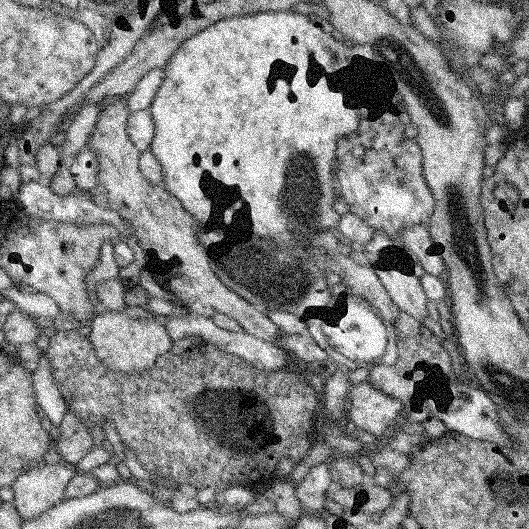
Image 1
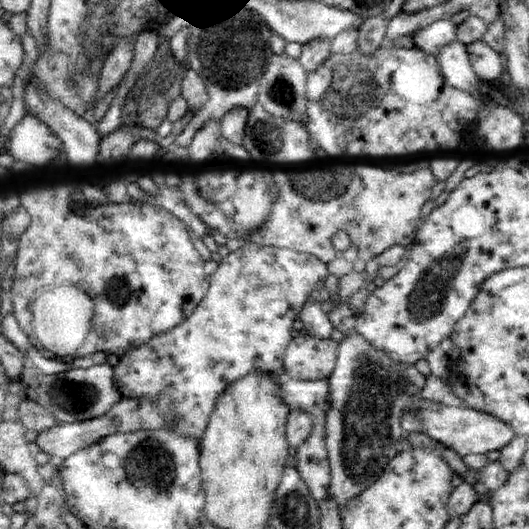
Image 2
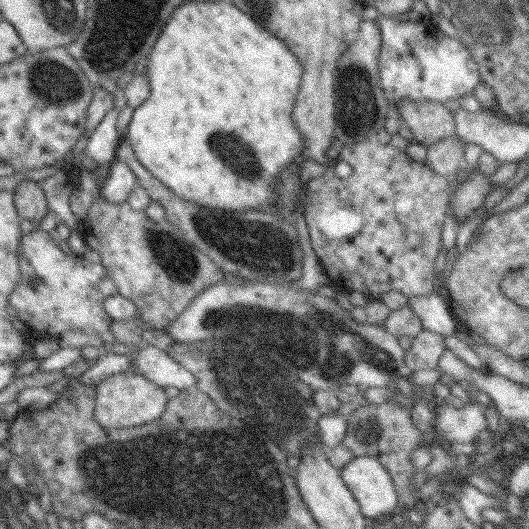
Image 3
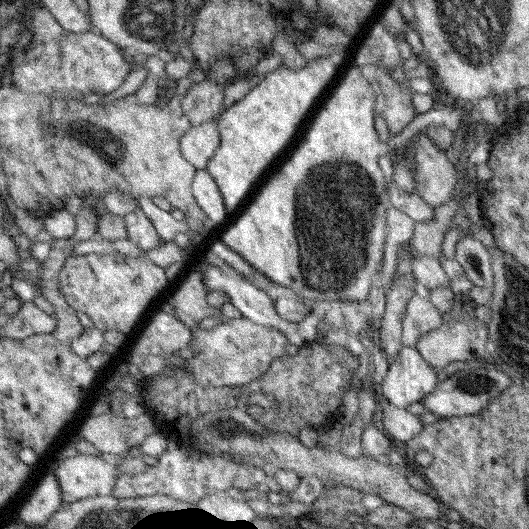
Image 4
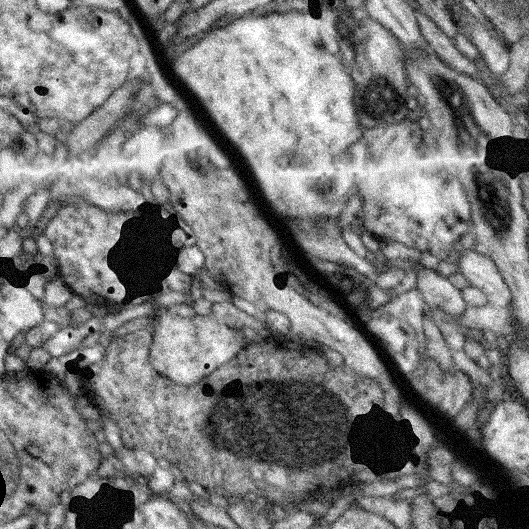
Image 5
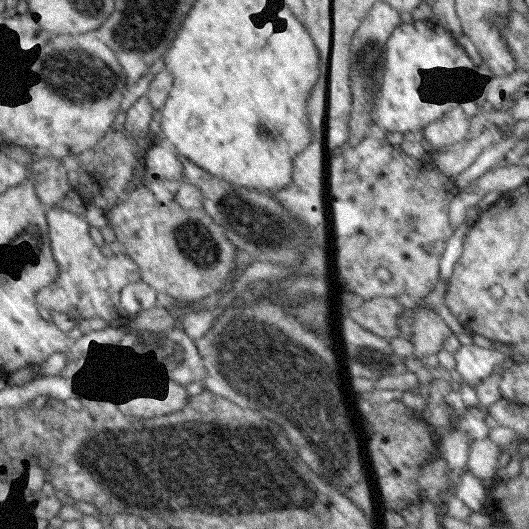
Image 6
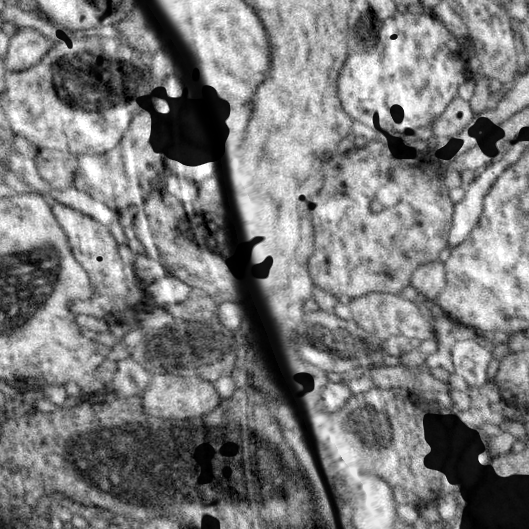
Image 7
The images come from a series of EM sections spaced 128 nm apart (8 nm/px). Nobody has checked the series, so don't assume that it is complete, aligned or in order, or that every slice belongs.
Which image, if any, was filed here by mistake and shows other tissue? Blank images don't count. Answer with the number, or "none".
2

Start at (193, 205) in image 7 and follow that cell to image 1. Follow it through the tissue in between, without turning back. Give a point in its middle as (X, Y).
(168, 234)

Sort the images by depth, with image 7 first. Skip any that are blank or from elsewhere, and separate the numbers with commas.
7, 6, 3, 5, 1, 4

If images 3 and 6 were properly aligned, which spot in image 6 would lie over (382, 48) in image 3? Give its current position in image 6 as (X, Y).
(391, 43)

